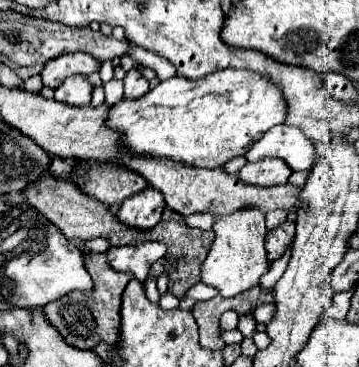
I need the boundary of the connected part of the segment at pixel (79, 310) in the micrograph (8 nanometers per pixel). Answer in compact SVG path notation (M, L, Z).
M85 252L85 266L87 272L93 278L93 290L89 290L87 294L83 292L71 292L65 294L63 298L47 304L43 308L43 314L47 318L47 322L51 326L57 328L57 332L75 348L79 350L91 350L93 346L97 346L99 342L107 342L113 344L119 340L119 310L121 310L121 294L127 286L127 282L131 280L131 274L119 274L115 270L111 270L107 256L105 254L93 254L93 252Z

